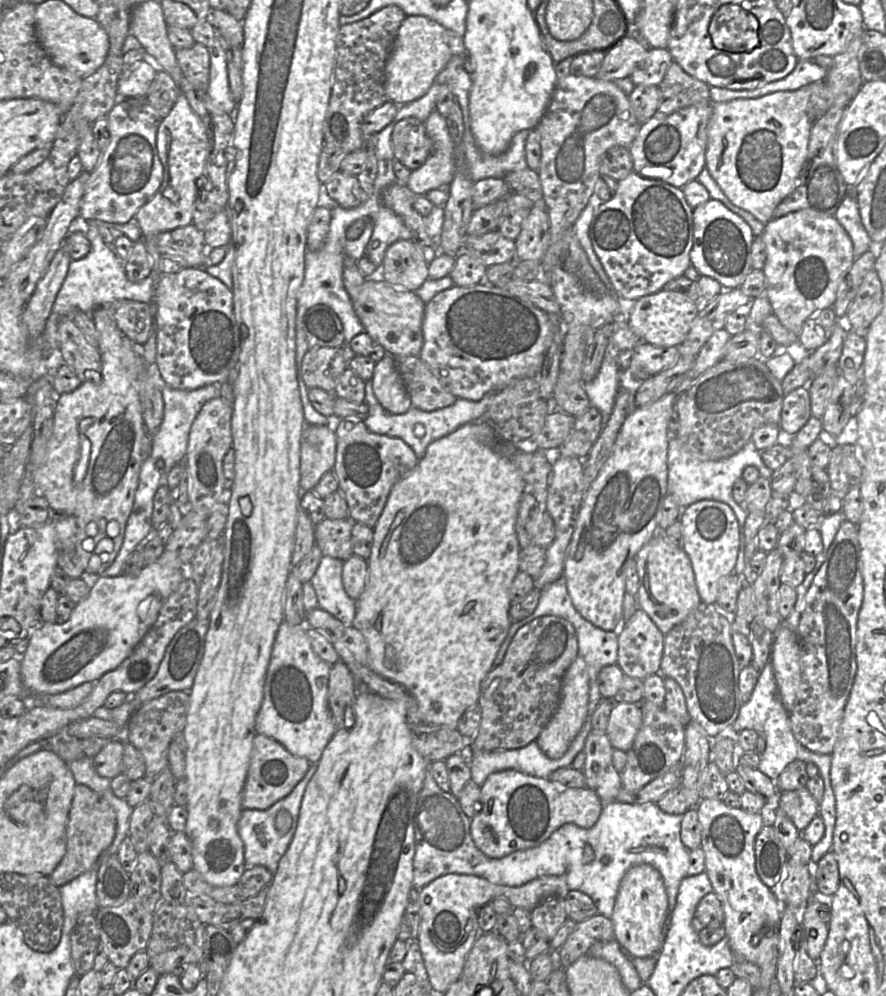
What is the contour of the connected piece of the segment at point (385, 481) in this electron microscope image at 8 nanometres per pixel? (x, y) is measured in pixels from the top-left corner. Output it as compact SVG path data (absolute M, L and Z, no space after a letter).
M359 418L341 419L335 435L334 473L348 504L349 519L374 528L392 487L416 466L419 459L401 438L370 432Z

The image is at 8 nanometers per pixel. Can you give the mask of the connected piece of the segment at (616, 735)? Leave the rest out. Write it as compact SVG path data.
M614 703L606 735L613 748L627 752L642 725L642 710L638 703Z

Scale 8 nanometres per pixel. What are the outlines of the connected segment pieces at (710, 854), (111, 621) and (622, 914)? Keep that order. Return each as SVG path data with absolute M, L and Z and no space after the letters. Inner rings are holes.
M807 787L797 790L779 792L773 800L767 801L758 813L749 813L741 807L730 807L721 799L704 798L697 806L698 820L700 823L701 848L705 854L705 872L723 905L725 936L728 938L730 948L736 961L747 961L758 967L766 959L771 950L776 950L777 932L780 929L782 903L777 889L771 889L762 882L755 866L755 839L764 825L773 825L777 809L782 809L792 820L796 828L802 832L818 815L820 803L813 797Z
M164 551L164 553L155 562L145 565L136 575L127 576L120 574L118 576L112 577L98 577L94 583L91 583L88 596L75 605L69 619L66 622L62 624L42 623L37 628L32 630L29 638L28 648L20 659L21 677L26 688L38 696L46 694L57 694L77 687L84 682L96 682L108 671L117 668L131 654L133 649L141 641L150 627L155 623L163 604L166 602L171 593L176 590L182 580L185 578L191 578L192 574L192 566L190 563L183 563L178 558L176 558L174 554Z
M649 864L632 866L622 878L611 920L616 940L629 957L659 956L667 934L668 898L660 872Z

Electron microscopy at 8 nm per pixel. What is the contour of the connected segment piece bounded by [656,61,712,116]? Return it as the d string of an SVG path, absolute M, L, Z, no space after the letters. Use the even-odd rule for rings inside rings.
M675 61L670 64L658 88L656 115L667 116L688 106L712 103L709 86L687 74Z

